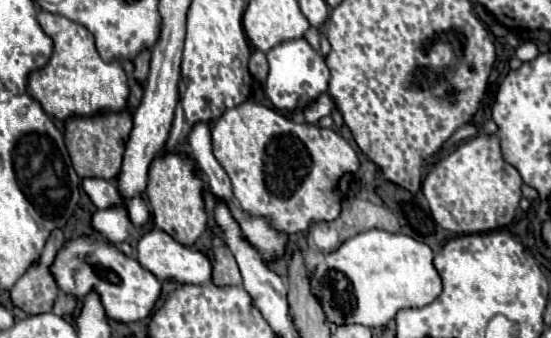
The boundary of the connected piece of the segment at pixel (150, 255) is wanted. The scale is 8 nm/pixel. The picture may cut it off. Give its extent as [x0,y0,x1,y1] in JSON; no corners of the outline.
[138,229,214,285]

